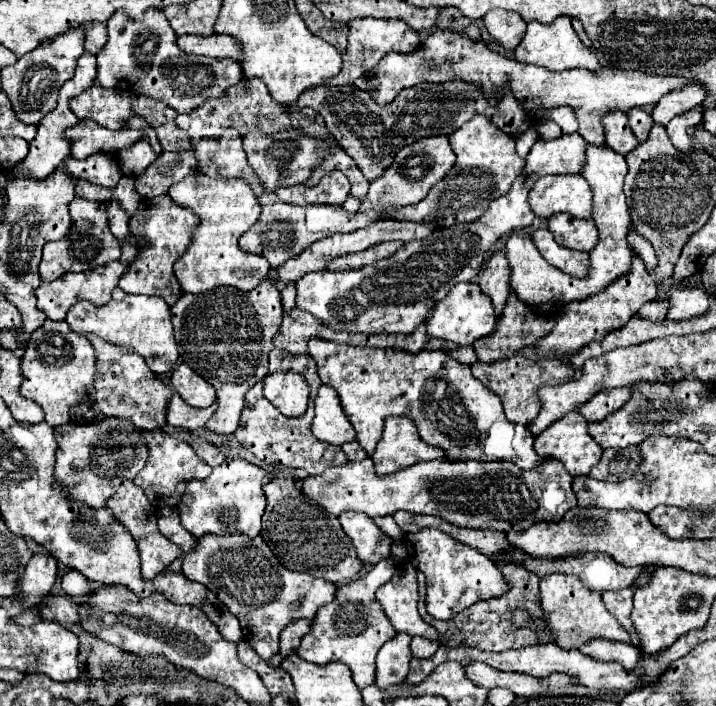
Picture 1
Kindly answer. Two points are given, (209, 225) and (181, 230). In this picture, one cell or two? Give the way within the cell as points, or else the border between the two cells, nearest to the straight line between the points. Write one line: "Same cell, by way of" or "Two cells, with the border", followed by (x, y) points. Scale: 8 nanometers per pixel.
Two cells, with the border (168, 193), (168, 196), (178, 206), (191, 210), (199, 218), (198, 225), (192, 232), (190, 245), (176, 260), (173, 267), (175, 277), (180, 285)

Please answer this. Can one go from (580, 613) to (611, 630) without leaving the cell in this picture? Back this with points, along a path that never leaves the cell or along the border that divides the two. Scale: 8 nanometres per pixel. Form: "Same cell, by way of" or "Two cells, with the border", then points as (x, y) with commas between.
Same cell, by way of (592, 630)

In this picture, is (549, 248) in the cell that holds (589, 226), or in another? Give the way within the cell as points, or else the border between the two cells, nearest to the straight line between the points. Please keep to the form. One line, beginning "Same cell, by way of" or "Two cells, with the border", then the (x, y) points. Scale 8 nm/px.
Two cells, with the border (547, 228), (554, 235), (556, 242), (558, 242), (558, 244), (561, 244), (563, 247), (589, 253)

